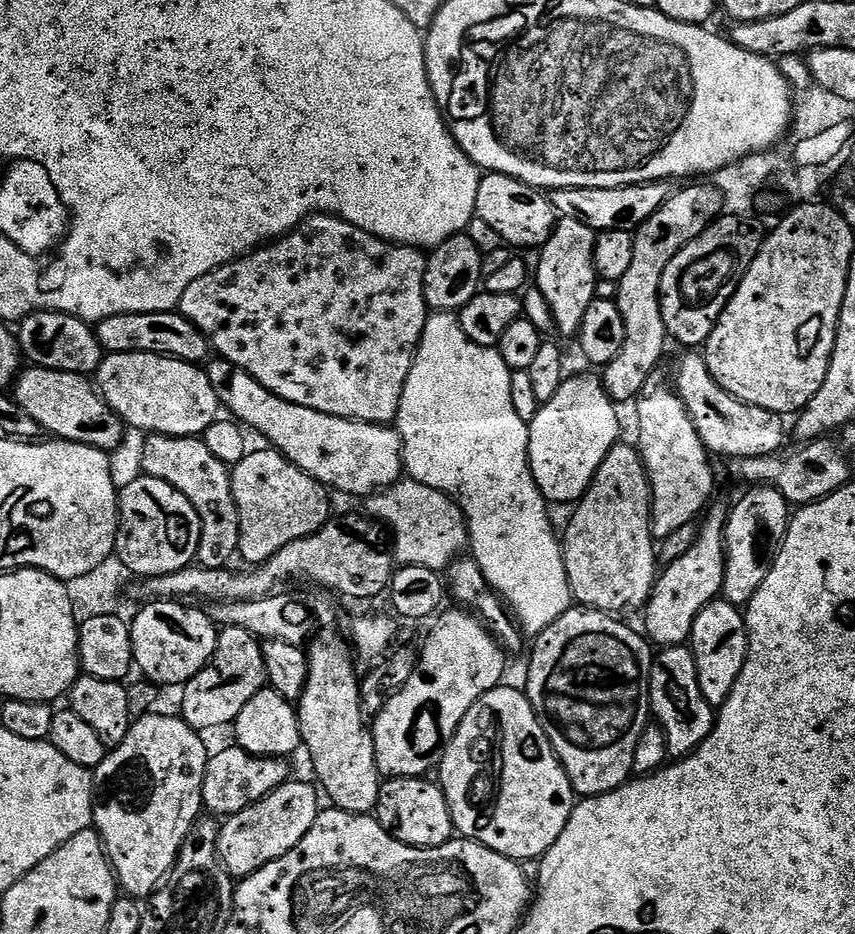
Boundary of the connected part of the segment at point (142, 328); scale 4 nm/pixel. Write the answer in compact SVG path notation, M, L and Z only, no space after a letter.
M179 311L171 312L131 312L114 314L95 325L98 342L105 353L153 352L159 356L173 356L175 360L185 360L187 364L200 364L210 356L210 345L198 329Z

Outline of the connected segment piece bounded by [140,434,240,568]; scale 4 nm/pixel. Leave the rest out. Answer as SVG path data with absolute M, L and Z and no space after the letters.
M166 434L145 435L144 449L140 452L140 464L143 475L153 476L178 490L194 506L194 510L200 519L200 541L196 551L195 563L201 568L226 568L233 562L240 550L240 515L238 506L234 502L232 493L232 474L229 465L218 462L214 454L206 446L203 438L194 436L167 436Z

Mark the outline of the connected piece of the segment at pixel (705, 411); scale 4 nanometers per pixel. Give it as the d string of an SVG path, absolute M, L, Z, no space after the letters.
M692 350L684 355L688 356L682 357L676 368L674 387L709 453L716 455L717 452L720 456L745 460L775 456L785 447L781 413L743 404L738 398L726 394L726 390L722 390L722 386L718 386L718 382L714 382L708 373L704 357L699 351Z

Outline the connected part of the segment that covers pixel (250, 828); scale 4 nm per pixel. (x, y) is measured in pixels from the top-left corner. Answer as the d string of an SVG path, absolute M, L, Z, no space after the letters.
M289 779L288 783L278 786L278 790L266 794L266 798L251 804L238 814L227 817L221 823L220 860L229 876L233 878L249 876L262 866L282 858L282 854L294 850L294 846L302 842L310 826L314 826L317 816L322 811L321 797L315 787L312 789L310 785L296 779Z

